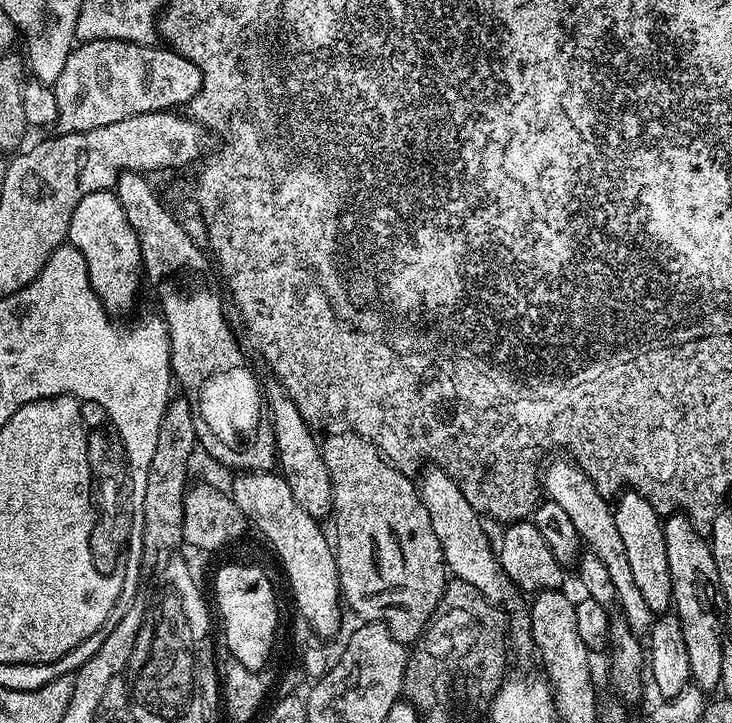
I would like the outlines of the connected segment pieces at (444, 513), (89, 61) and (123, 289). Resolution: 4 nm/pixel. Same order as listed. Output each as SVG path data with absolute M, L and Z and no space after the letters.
M429 467L419 477L418 487L422 502L426 506L426 514L430 514L430 526L434 526L434 534L438 534L438 542L442 546L449 573L455 579L470 582L470 586L474 586L474 590L481 592L491 604L504 609L507 616L506 640L511 651L515 655L517 652L520 656L531 657L534 649L529 605L523 600L525 597L517 581L502 570L493 541L492 544L488 541L488 532L484 529L485 521L472 509L470 502L466 502L466 494L462 494L462 490L458 490L455 482L440 468Z
M98 39L83 42L73 49L61 74L52 85L58 105L57 129L61 133L85 132L113 125L114 122L138 114L169 111L178 106L183 107L201 89L203 77L200 68L166 46L144 46L121 39Z
M105 190L86 194L70 218L67 243L73 244L86 258L90 274L90 286L102 302L102 306L113 318L121 318L136 304L142 288L142 265L140 263L140 243L134 226L126 220L126 210L118 202L115 191Z

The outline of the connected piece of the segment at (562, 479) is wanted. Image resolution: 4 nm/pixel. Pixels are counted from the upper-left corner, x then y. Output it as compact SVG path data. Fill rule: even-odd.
M568 458L563 459L549 459L543 465L543 495L547 499L558 502L558 506L562 506L562 511L574 521L574 530L578 530L583 547L604 563L606 571L609 572L610 578L614 581L615 603L620 604L618 610L624 617L624 621L628 623L635 636L647 637L652 629L654 614L646 601L642 599L642 594L634 583L634 574L626 555L626 542L622 542L622 533L614 522L613 505L597 490L596 483L575 462Z

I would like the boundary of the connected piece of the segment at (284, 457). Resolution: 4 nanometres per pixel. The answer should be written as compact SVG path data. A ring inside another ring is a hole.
M274 378L265 379L262 391L266 401L266 411L272 421L274 442L276 443L276 462L279 475L290 486L290 494L294 494L298 506L306 510L315 520L323 521L332 516L332 479L330 470L326 470L326 462L320 453L321 445L318 443L313 429L307 420L302 418L296 404L286 390Z

